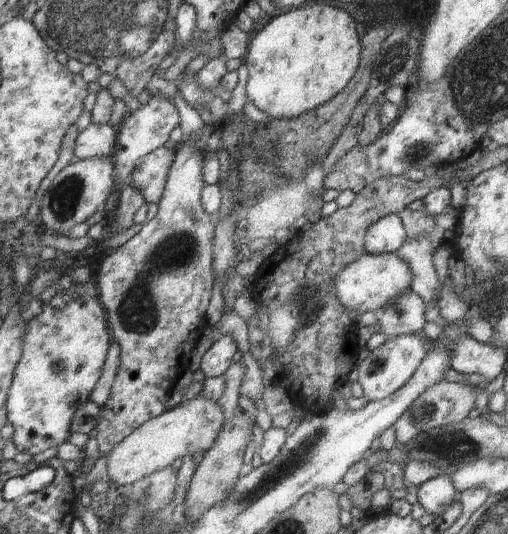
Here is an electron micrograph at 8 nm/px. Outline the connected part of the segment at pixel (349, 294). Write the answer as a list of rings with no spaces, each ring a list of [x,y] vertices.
[[[367,253],[355,262],[346,265],[334,281],[334,291],[342,305],[356,315],[367,311],[377,312],[387,307],[410,288],[412,280],[412,270],[397,253],[380,255]]]

